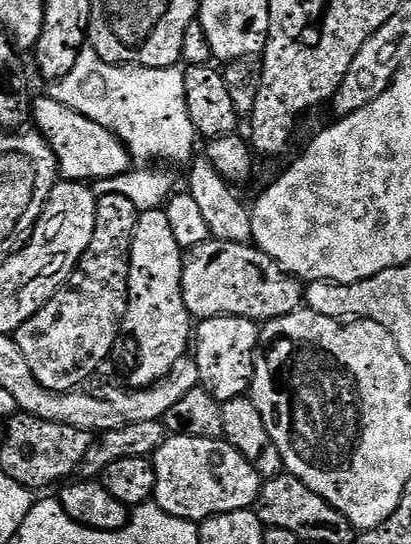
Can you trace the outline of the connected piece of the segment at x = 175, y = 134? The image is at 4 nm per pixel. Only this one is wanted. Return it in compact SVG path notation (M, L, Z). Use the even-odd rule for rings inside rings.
M88 46L82 48L75 66L62 80L52 85L51 95L63 106L99 122L108 132L121 140L129 149L130 157L137 160L170 160L173 164L188 165L194 159L193 143L199 140L195 126L187 114L185 97L185 74L180 67L175 68L135 68L127 64L108 64Z

